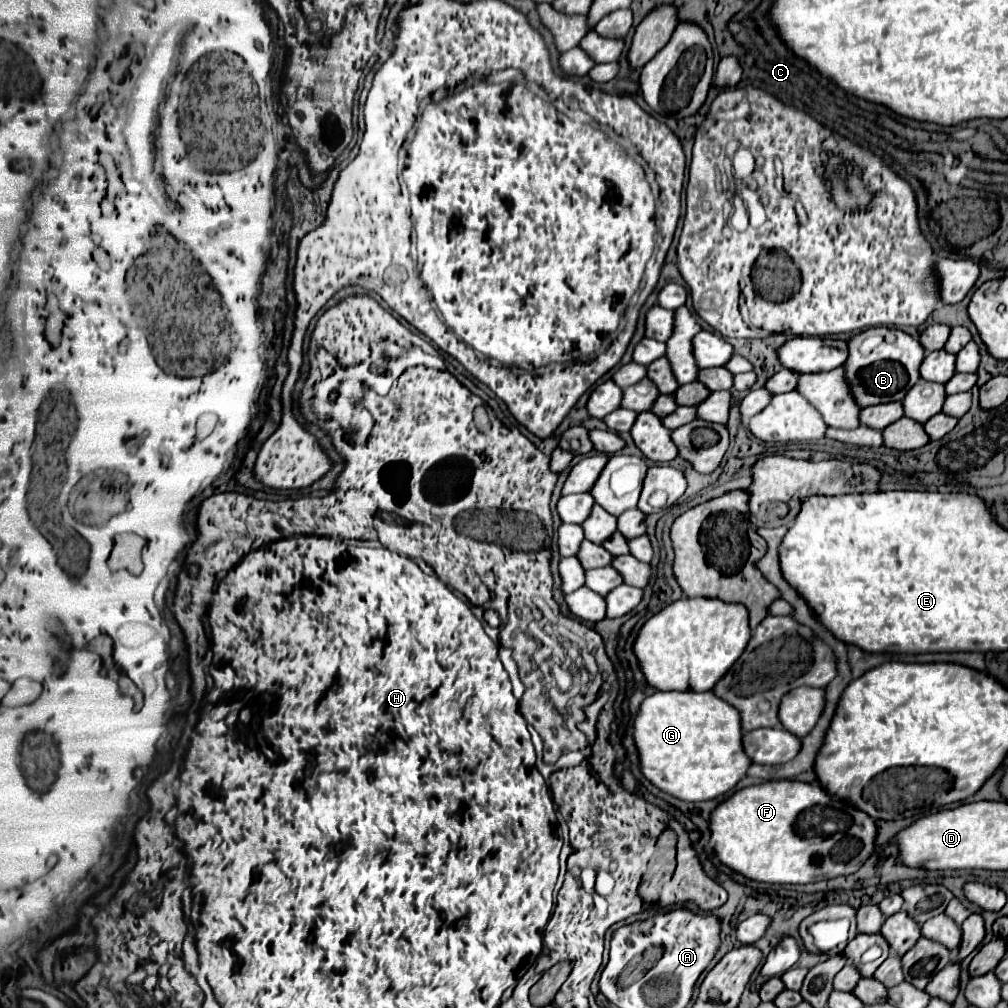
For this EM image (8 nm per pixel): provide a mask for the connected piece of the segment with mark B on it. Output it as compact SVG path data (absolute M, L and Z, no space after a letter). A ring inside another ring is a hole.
M873 327L861 331L849 341L849 361L845 361L849 383L861 407L903 401L907 391L921 379L919 367L925 359L923 345L911 335L893 327Z

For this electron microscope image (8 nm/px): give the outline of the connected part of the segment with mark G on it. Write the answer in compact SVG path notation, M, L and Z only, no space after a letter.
M657 691L655 695L647 697L643 703L641 703L641 709L639 709L639 715L635 719L635 743L637 743L637 749L639 749L639 757L641 757L641 771L643 775L653 783L657 785L661 791L669 793L669 795L675 795L683 801L711 801L713 797L723 797L727 795L729 791L735 791L735 785L745 779L749 767L753 765L753 761L747 757L745 749L743 749L743 731L741 731L741 713L739 709L735 709L731 703L727 703L725 699L717 697L715 693L707 691L707 693L697 693L697 691Z

